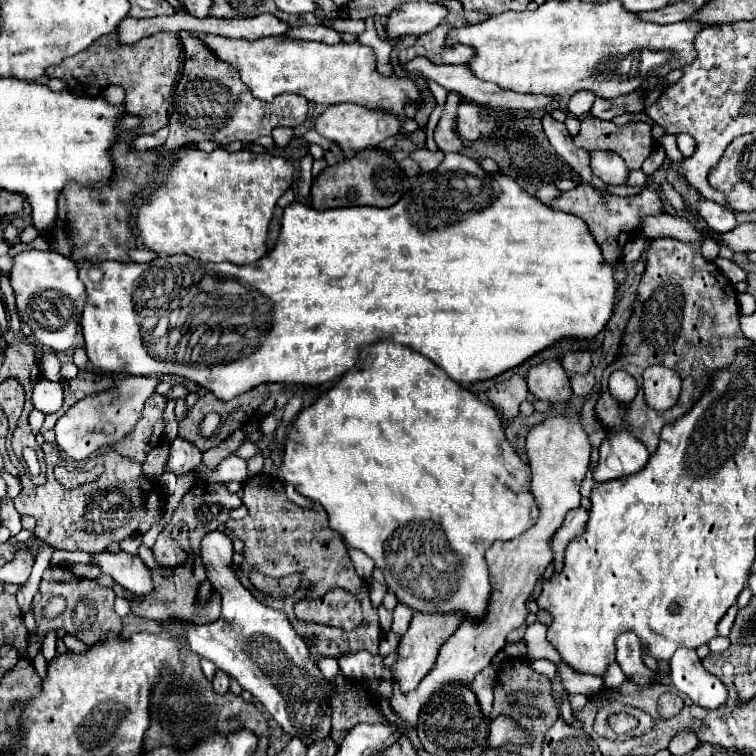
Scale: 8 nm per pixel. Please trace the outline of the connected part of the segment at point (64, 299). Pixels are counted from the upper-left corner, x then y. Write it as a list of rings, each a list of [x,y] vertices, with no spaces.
[[[22,251],[14,257],[10,283],[16,295],[16,309],[24,323],[30,325],[34,337],[54,349],[68,351],[74,345],[76,329],[86,305],[86,287],[78,277],[78,267],[68,257],[54,251]]]

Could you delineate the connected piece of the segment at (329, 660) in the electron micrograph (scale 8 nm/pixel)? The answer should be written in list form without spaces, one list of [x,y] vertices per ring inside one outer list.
[[[320,657],[320,659],[316,661],[316,665],[320,667],[320,671],[324,673],[324,677],[326,677],[328,681],[334,681],[334,677],[336,677],[336,673],[338,673],[338,661],[336,661],[334,657]]]

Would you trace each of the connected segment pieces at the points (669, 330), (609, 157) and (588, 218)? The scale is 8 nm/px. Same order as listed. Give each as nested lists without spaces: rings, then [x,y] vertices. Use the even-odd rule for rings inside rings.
[[[670,237],[654,239],[648,249],[646,271],[642,275],[622,343],[626,353],[622,353],[622,359],[616,361],[614,369],[622,369],[638,381],[638,395],[628,407],[620,407],[608,391],[608,375],[612,371],[606,371],[600,387],[602,393],[596,401],[596,417],[608,431],[628,429],[628,433],[636,435],[650,453],[658,447],[662,427],[678,421],[702,397],[704,389],[708,389],[712,373],[718,367],[734,363],[740,351],[750,353],[754,349],[754,341],[746,339],[740,329],[740,309],[734,285],[712,261],[702,257],[700,242],[684,243]],[[650,365],[670,367],[682,377],[680,399],[670,411],[654,411],[644,401],[640,377]]]
[[[594,151],[590,153],[590,165],[594,175],[598,175],[606,185],[626,185],[628,179],[628,167],[622,161],[620,155],[612,153],[612,151]]]
[[[580,183],[576,189],[564,191],[558,199],[552,201],[552,207],[560,209],[564,213],[578,215],[578,217],[582,217],[588,223],[588,227],[590,227],[596,243],[600,245],[600,249],[604,253],[606,263],[610,263],[610,265],[616,267],[616,281],[618,283],[624,281],[624,265],[618,259],[620,253],[622,253],[622,245],[630,239],[632,233],[640,231],[640,227],[642,227],[640,223],[644,221],[644,217],[666,213],[664,201],[662,201],[658,189],[654,189],[654,187],[644,187],[638,195],[632,195],[632,197],[628,197],[628,195],[620,197],[620,195],[610,195],[610,193],[604,197],[600,191],[596,191],[588,183]]]

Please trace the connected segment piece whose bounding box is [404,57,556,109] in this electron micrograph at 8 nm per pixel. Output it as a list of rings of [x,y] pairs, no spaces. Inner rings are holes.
[[[414,57],[412,61],[408,61],[404,65],[406,71],[420,71],[424,77],[440,83],[442,87],[446,87],[448,91],[456,91],[460,93],[464,99],[470,99],[478,105],[488,105],[488,107],[502,107],[502,109],[542,109],[548,105],[556,105],[556,99],[548,99],[544,95],[520,95],[520,93],[512,93],[512,91],[502,91],[500,87],[496,87],[494,83],[486,83],[476,79],[476,75],[472,75],[472,71],[468,71],[468,65],[436,65],[426,57]]]

